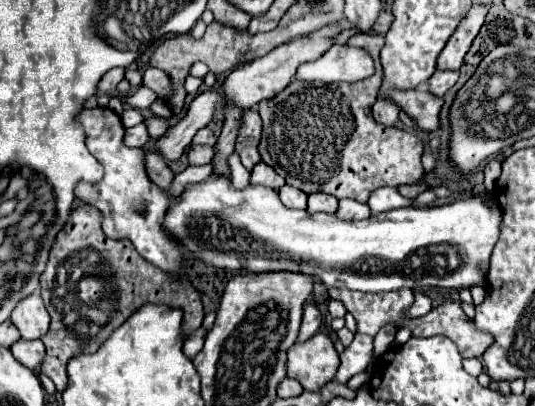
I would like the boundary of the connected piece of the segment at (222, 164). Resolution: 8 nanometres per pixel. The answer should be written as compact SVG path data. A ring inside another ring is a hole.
M226 104L226 120L224 120L224 128L218 136L218 142L214 146L214 170L212 174L220 174L230 178L230 166L228 166L228 158L234 152L234 140L236 140L236 128L238 128L238 118L242 114L242 108L236 108L232 104Z

